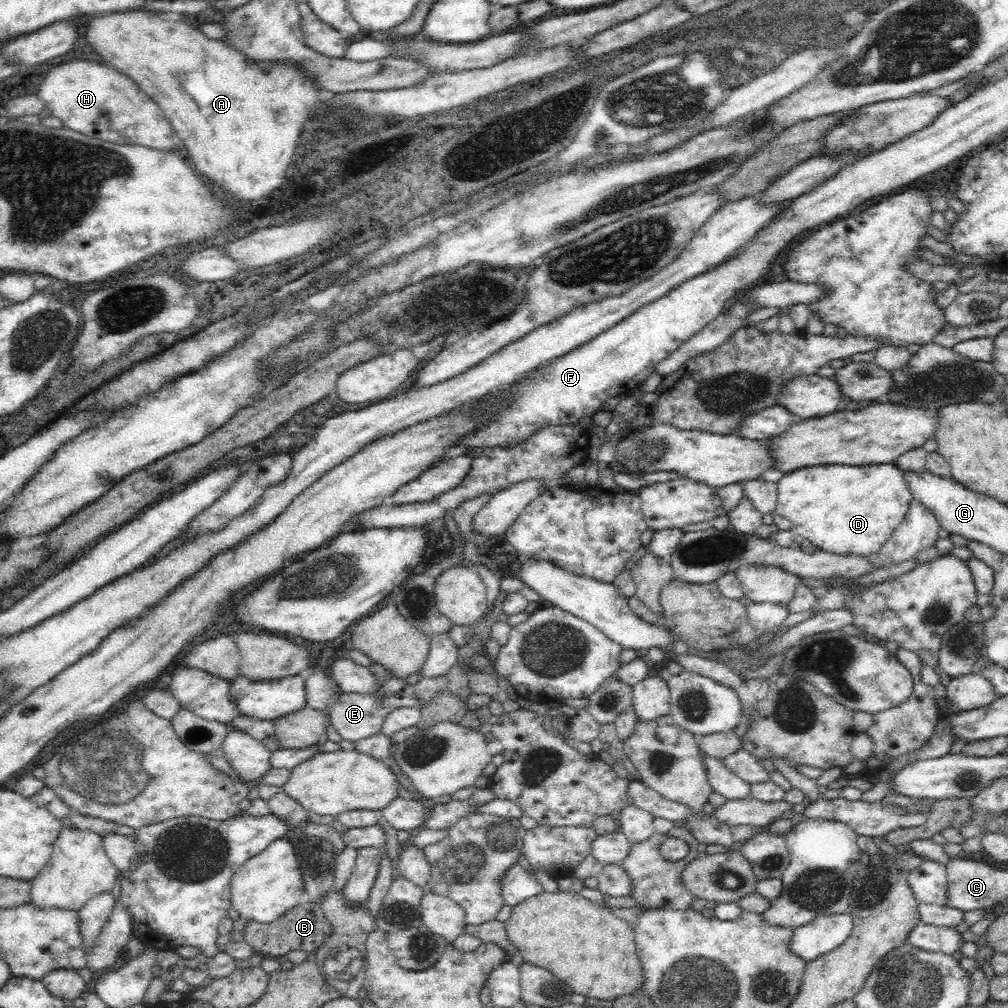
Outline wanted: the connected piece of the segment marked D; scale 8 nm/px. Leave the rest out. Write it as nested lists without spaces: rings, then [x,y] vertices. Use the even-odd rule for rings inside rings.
[[[893,463],[864,466],[806,466],[785,473],[777,482],[778,514],[792,521],[795,534],[809,540],[817,550],[840,556],[877,555],[889,542],[894,530],[905,520],[914,495],[903,477],[902,471]]]

